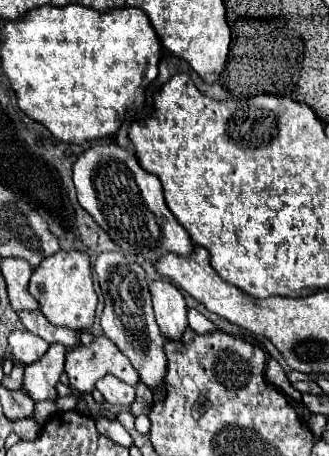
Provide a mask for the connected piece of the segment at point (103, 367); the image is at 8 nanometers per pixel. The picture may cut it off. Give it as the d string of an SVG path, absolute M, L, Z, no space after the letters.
M96 337L90 345L72 349L66 359L66 373L72 389L80 393L77 410L90 415L83 395L94 389L94 383L104 375L116 375L128 385L138 385L138 373L130 363L118 363L118 347L108 337Z

